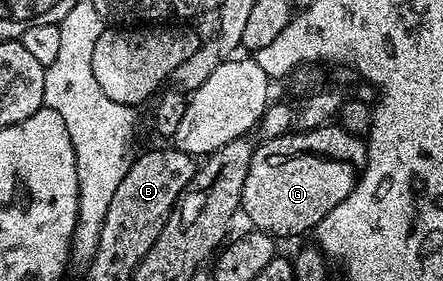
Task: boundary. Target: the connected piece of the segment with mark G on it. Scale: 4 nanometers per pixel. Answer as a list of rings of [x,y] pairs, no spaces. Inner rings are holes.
[[[322,125],[313,131],[281,135],[277,139],[256,144],[255,154],[249,163],[249,175],[245,175],[245,187],[241,191],[241,213],[247,216],[254,228],[269,233],[276,239],[310,234],[353,191],[367,165],[367,141],[345,131],[342,125]]]

